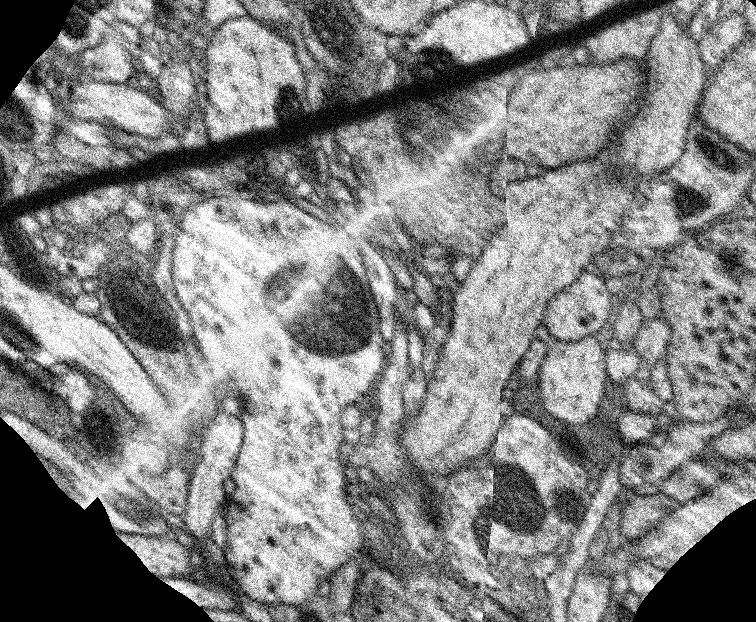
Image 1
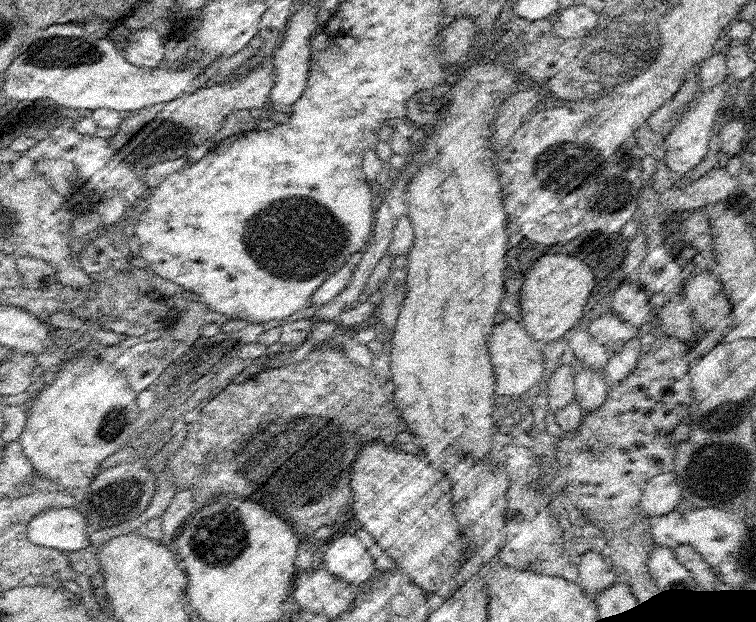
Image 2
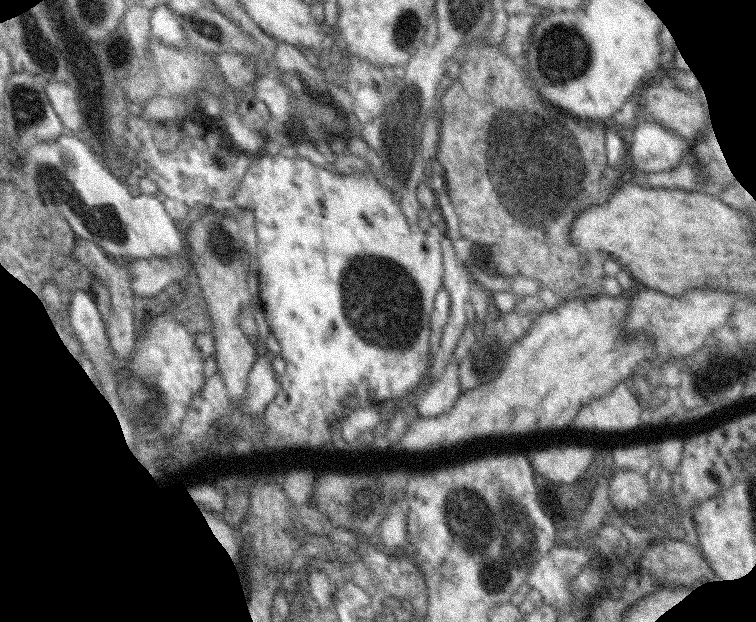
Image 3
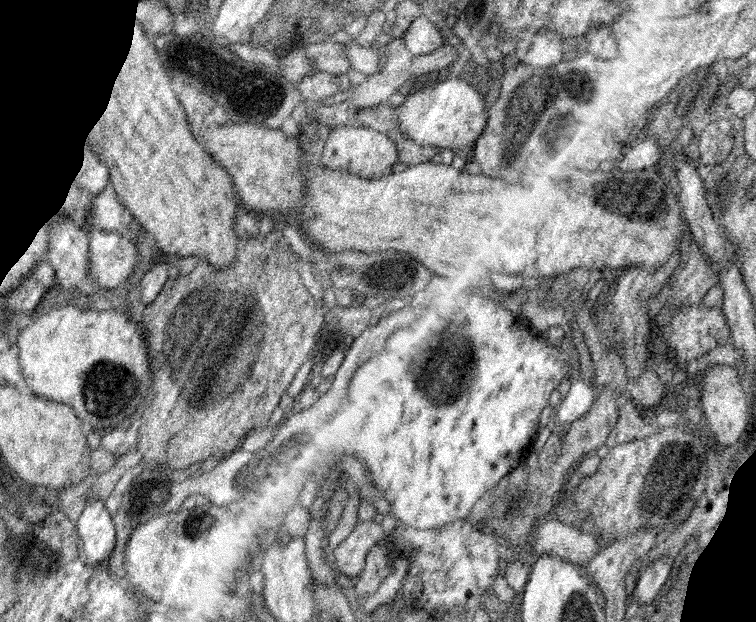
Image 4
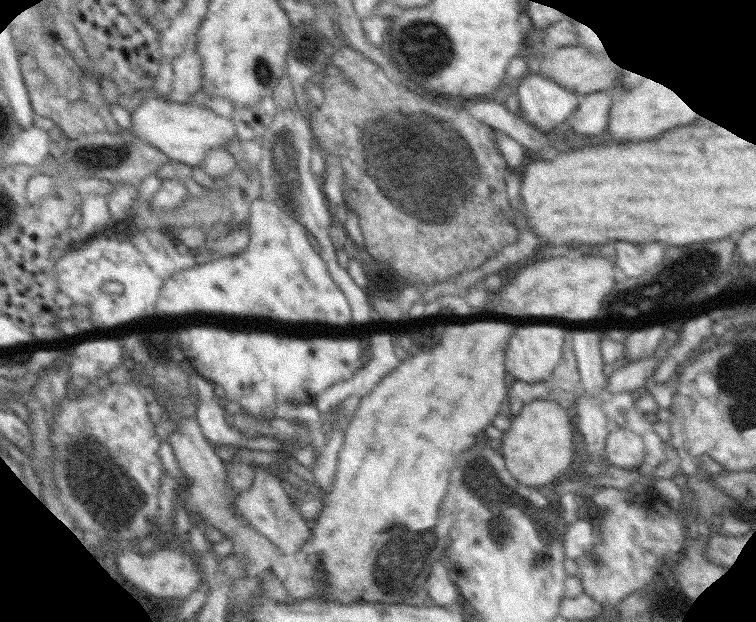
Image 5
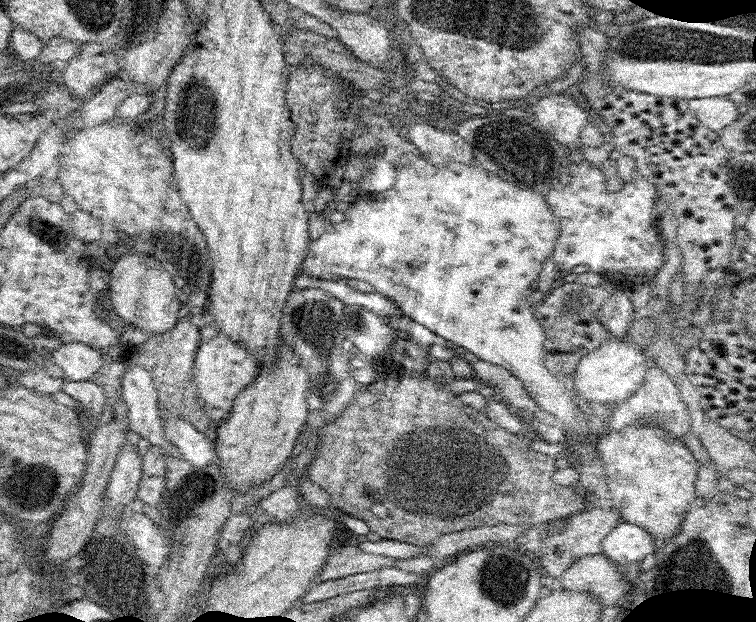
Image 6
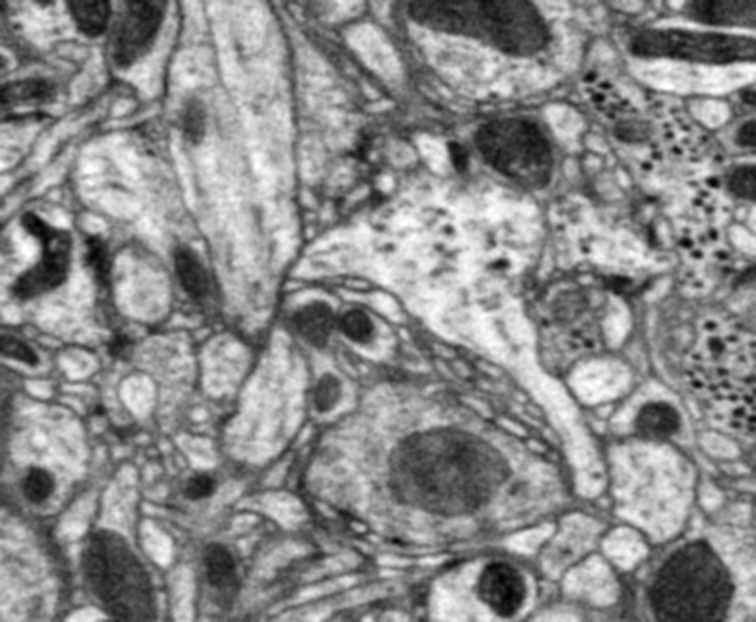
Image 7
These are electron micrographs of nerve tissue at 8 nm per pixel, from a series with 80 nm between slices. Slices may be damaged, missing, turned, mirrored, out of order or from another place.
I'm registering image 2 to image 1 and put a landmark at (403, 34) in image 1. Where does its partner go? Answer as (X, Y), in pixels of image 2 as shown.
(167, 544)

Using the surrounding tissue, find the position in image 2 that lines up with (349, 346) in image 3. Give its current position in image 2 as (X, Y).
(311, 188)

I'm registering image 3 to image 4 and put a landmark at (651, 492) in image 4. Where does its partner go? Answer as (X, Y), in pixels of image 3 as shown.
(149, 372)

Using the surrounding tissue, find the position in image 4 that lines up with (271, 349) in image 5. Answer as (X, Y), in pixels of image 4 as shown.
(488, 374)

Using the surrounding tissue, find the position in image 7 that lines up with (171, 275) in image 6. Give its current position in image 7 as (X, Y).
(171, 275)

